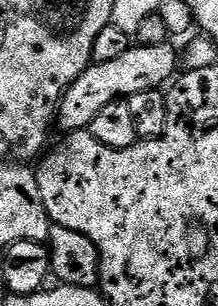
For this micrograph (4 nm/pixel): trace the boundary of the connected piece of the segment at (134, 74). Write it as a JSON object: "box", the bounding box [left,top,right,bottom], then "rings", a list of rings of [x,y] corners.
{"box":[55,44,179,132],"rings":[[[133,44],[127,52],[123,52],[123,56],[118,56],[115,60],[91,64],[83,72],[83,76],[79,76],[75,84],[71,84],[71,88],[62,98],[55,119],[56,125],[62,126],[62,131],[65,132],[88,128],[91,120],[99,116],[100,110],[107,108],[107,104],[111,104],[116,98],[127,100],[135,92],[147,92],[164,87],[178,73],[177,62],[179,66],[179,50],[177,54],[173,44],[163,46]]]}

